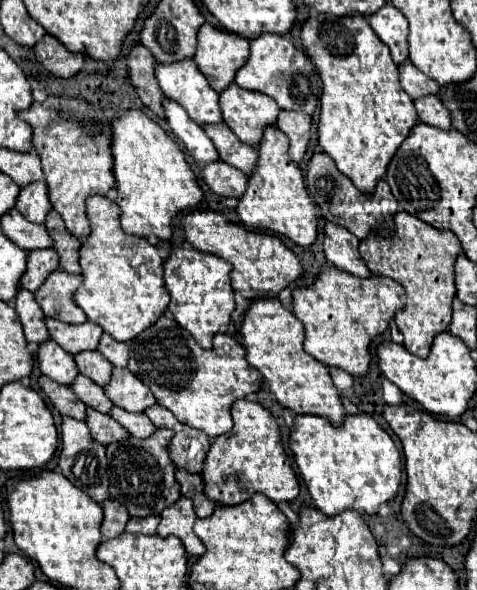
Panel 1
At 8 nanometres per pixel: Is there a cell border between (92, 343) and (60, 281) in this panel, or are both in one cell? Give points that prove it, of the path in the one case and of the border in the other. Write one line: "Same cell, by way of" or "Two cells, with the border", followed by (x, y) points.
Two cells, with the border (45, 318), (52, 318), (53, 320), (61, 321), (67, 324), (82, 324), (86, 323), (86, 321), (89, 320)

